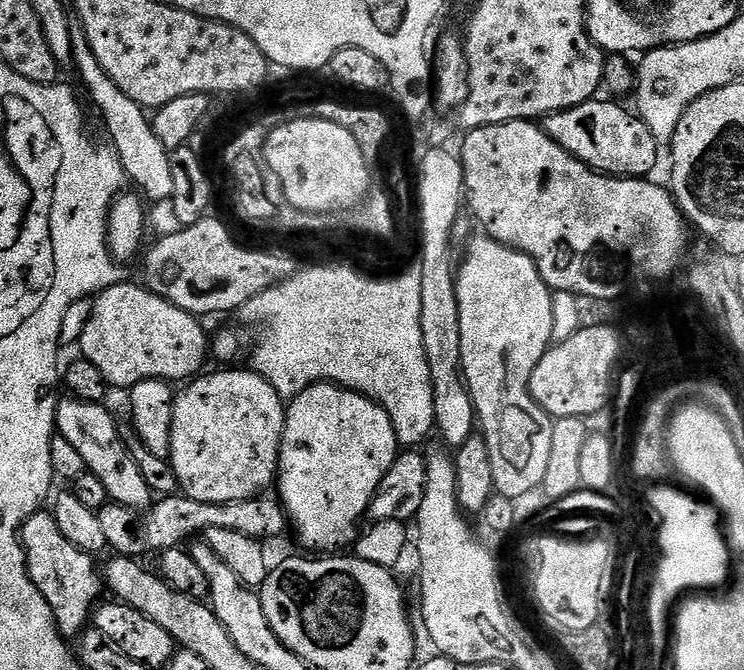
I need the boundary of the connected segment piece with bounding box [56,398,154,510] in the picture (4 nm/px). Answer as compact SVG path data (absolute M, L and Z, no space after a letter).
M75 398L61 399L56 405L56 432L66 442L71 442L74 450L82 457L85 469L106 486L109 501L120 504L124 508L147 510L154 503L154 494L150 486L146 486L146 478L142 478L142 470L138 470L138 462L126 450L120 437L118 420L104 409L103 403L95 404Z

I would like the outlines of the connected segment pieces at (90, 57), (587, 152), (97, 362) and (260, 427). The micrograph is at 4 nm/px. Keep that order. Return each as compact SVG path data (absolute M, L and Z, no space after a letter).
M78 26L72 29L72 64L92 98L93 106L100 111L100 116L104 119L104 128L109 136L107 139L112 151L122 162L125 177L140 187L139 195L145 201L171 201L174 194L174 177L170 170L170 149L158 142L158 134L154 134L149 113L142 106L138 106L138 102L126 98L126 94L122 94L122 90L114 86L114 80L106 74L106 70L98 66L98 58L94 58L94 50L90 50L85 34Z
M593 98L580 104L577 108L567 108L561 112L543 117L544 132L562 150L566 150L574 158L594 172L602 172L606 176L621 178L648 178L656 168L656 159L662 152L661 145L656 143L654 134L644 125L639 115L619 108L611 99Z
M128 283L110 286L95 297L96 305L80 332L79 355L98 368L98 374L102 374L105 385L112 387L113 384L116 388L124 388L123 390L131 390L143 380L191 381L203 369L200 367L203 366L204 359L209 359L210 356L210 336L209 333L204 333L204 328L200 325L203 323L186 310L166 302L147 286Z
M228 366L225 372L212 372L209 376L200 374L191 382L185 383L184 388L175 393L172 405L174 406L174 422L170 426L170 450L168 451L168 460L172 465L174 474L180 483L180 492L198 502L238 502L239 500L249 500L255 496L267 493L268 488L273 487L276 480L276 467L280 461L280 443L282 442L282 434L284 433L284 414L286 411L285 401L281 400L278 390L274 390L274 386L270 386L270 382L266 382L266 378L262 378L257 372L244 368L232 368L236 366Z

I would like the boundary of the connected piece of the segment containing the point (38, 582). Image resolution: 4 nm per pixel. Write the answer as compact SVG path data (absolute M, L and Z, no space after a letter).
M48 510L28 517L18 535L20 543L24 545L30 578L50 606L56 629L65 638L75 637L89 627L90 617L101 599L102 576L92 561L95 559L89 553L78 550L74 542L66 542L66 534L58 530L58 522Z

